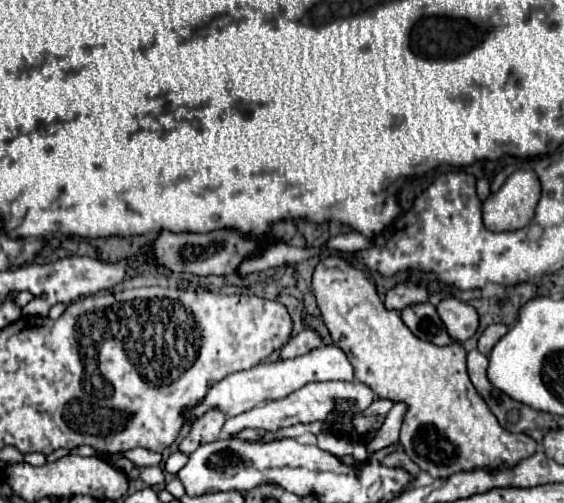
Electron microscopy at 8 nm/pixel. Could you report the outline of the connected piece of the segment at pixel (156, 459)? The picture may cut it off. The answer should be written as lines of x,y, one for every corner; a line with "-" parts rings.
142,447
130,449
130,451
122,453
122,455
128,457
128,459
134,463
132,471
128,471
128,477
130,477
132,481
136,481
136,479
140,477
140,473
138,473
140,467
150,467
150,465
160,465
160,463
162,463
162,455
160,455
160,453
154,453
154,451
142,449

